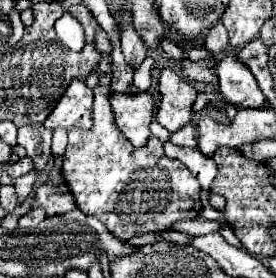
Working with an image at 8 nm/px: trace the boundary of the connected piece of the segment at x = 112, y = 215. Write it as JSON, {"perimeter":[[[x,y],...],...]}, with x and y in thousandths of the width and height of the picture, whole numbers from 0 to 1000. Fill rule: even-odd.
{"perimeter":[[[380,201],[359,230],[359,309],[337,317],[337,460],[257,460],[250,525],[228,561],[228,640],[272,705],[279,741],[359,784],[431,856],[576,835],[641,791],[721,777],[728,669],[714,640],[663,583],[598,561],[591,511],[576,496],[540,489],[525,532],[489,532],[467,518],[417,446],[417,410],[395,374],[395,324],[402,201]]]}

